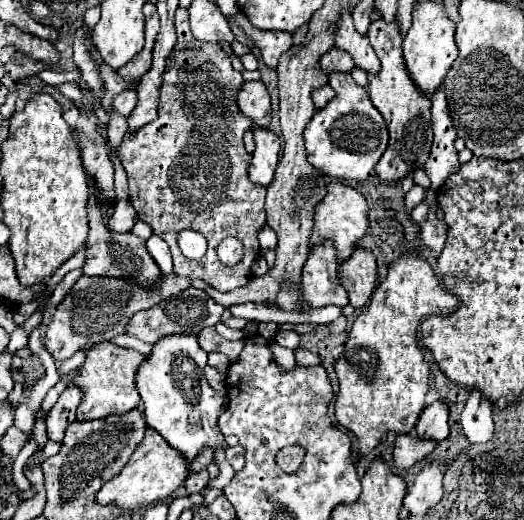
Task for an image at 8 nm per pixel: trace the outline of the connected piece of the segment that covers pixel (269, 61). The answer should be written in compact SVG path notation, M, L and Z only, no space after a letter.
M268 31L268 39L252 39L252 41L260 49L264 63L270 69L276 69L282 53L286 53L292 47L292 35L286 31Z

